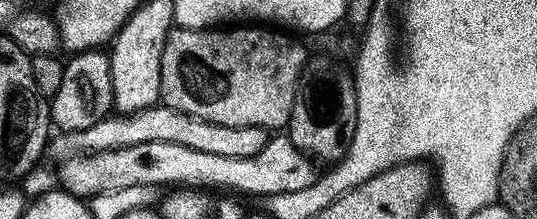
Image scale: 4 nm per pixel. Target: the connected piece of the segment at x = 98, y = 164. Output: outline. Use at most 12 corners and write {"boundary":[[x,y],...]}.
{"boundary":[[282,132],[254,156],[171,142],[78,152],[57,185],[297,192],[315,163]]}

